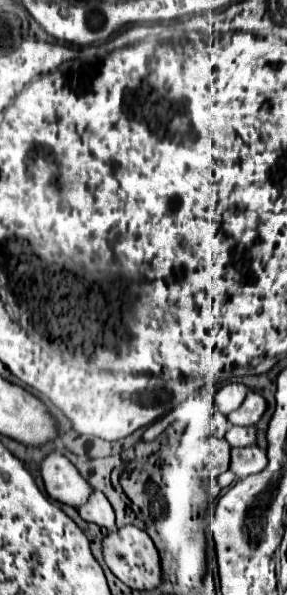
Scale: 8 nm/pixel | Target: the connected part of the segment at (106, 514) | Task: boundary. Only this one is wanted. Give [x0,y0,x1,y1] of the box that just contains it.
[79,491,115,529]

